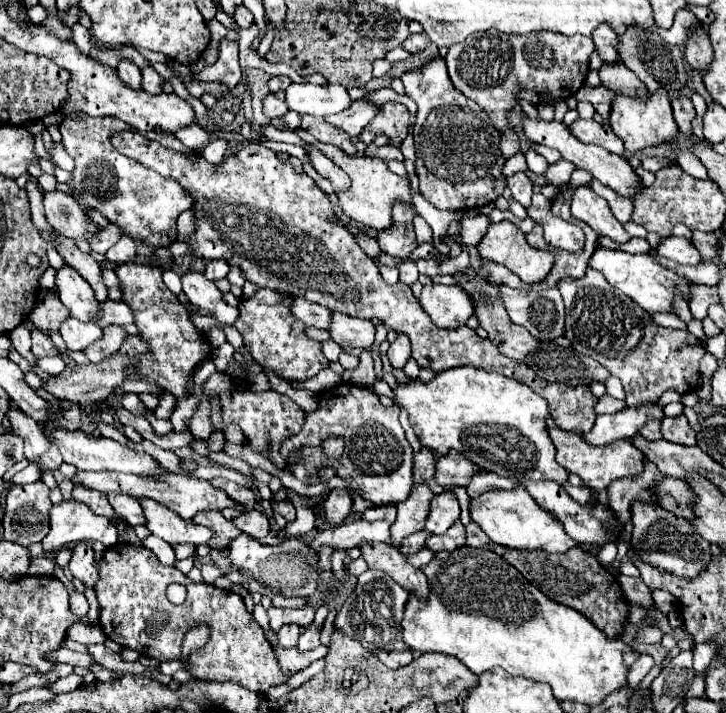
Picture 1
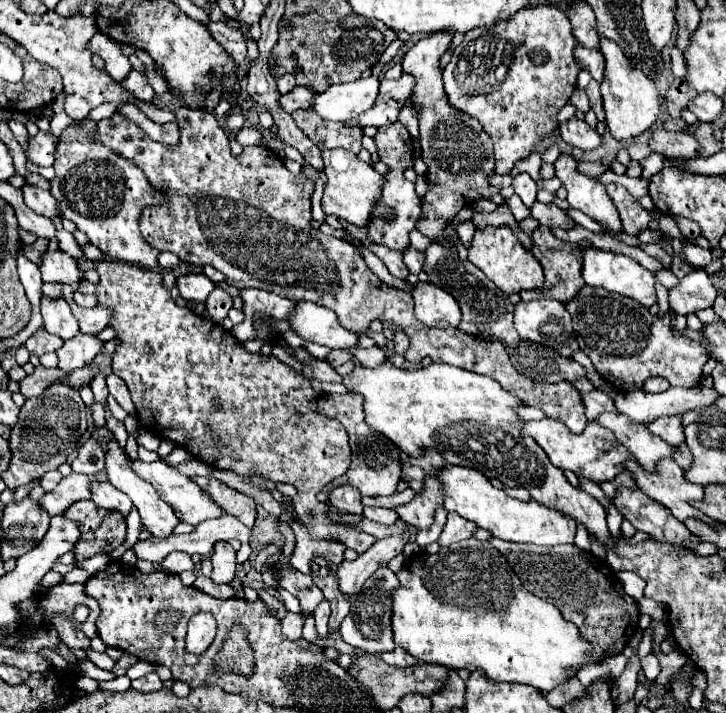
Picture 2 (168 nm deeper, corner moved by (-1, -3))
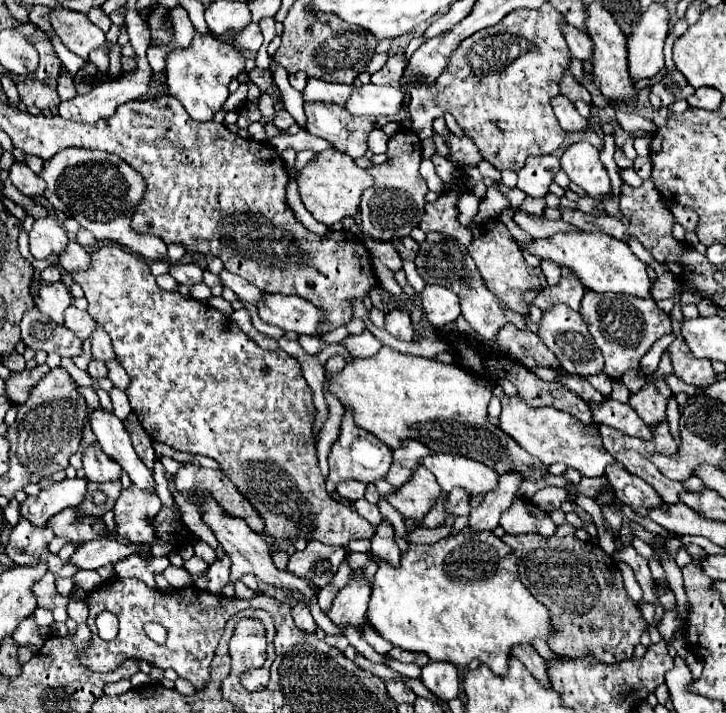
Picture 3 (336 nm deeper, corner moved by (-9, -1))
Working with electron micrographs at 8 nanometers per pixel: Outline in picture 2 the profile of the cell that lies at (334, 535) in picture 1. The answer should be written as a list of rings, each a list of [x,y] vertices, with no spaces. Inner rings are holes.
[[[298,521],[292,523],[292,531],[296,535],[296,549],[294,549],[294,555],[290,557],[292,567],[298,569],[298,571],[302,571],[302,573],[306,573],[306,575],[310,575],[314,579],[314,583],[320,587],[320,591],[324,593],[324,597],[332,603],[332,615],[330,615],[330,621],[328,621],[330,631],[326,635],[326,639],[330,639],[332,633],[340,629],[342,619],[350,611],[350,601],[344,599],[342,593],[338,591],[338,577],[336,577],[336,569],[338,569],[338,565],[344,559],[342,557],[344,555],[344,545],[338,543],[338,541],[316,541],[316,539],[312,539],[310,533],[306,533],[306,527],[300,525]]]

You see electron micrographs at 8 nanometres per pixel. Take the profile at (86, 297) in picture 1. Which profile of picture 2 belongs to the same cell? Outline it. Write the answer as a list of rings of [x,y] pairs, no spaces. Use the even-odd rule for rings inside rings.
[[[62,249],[46,251],[40,257],[40,273],[44,283],[68,283],[74,289],[80,285],[80,271],[76,259]]]

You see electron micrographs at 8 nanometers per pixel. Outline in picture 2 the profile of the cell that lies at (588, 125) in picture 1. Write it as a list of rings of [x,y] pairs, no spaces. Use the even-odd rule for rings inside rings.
[[[568,119],[560,123],[560,137],[578,149],[596,149],[602,137],[584,119]]]

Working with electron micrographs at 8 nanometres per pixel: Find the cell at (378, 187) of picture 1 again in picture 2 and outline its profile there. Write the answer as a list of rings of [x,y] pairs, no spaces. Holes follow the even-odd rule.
[[[346,149],[322,151],[322,159],[324,159],[324,175],[326,175],[324,197],[322,197],[324,213],[334,215],[358,227],[366,227],[366,221],[370,221],[370,209],[374,207],[374,201],[382,191],[382,175],[376,173],[370,163],[360,161],[354,153]]]

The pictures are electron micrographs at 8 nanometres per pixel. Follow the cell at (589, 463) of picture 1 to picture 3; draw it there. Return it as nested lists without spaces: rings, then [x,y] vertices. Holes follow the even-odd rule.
[[[502,397],[502,415],[500,427],[514,437],[530,455],[542,459],[542,463],[564,463],[568,467],[578,469],[584,477],[600,477],[604,475],[606,467],[614,463],[610,453],[602,447],[602,437],[598,433],[598,425],[582,425],[570,413],[558,411],[554,407],[540,407],[532,409],[522,399],[508,399]]]

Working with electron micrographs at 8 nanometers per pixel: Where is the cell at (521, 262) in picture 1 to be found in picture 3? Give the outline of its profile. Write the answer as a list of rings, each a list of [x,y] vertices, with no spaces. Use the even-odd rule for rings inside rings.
[[[502,221],[482,223],[480,227],[476,227],[472,231],[472,235],[474,235],[474,239],[468,245],[468,253],[474,259],[486,287],[490,291],[494,291],[498,295],[498,299],[506,303],[508,309],[518,311],[522,315],[528,315],[528,305],[548,285],[546,277],[542,275],[542,269],[540,267],[530,267],[524,261],[524,257],[520,253],[520,247],[516,245],[514,237],[510,235],[510,231],[506,229],[506,225]]]

